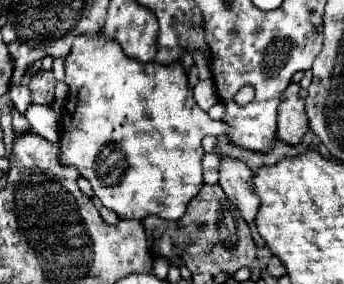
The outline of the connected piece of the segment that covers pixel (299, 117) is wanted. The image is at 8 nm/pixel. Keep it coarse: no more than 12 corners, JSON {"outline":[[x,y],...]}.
{"outline":[[291,84],[279,104],[277,138],[297,146],[309,124]]}

